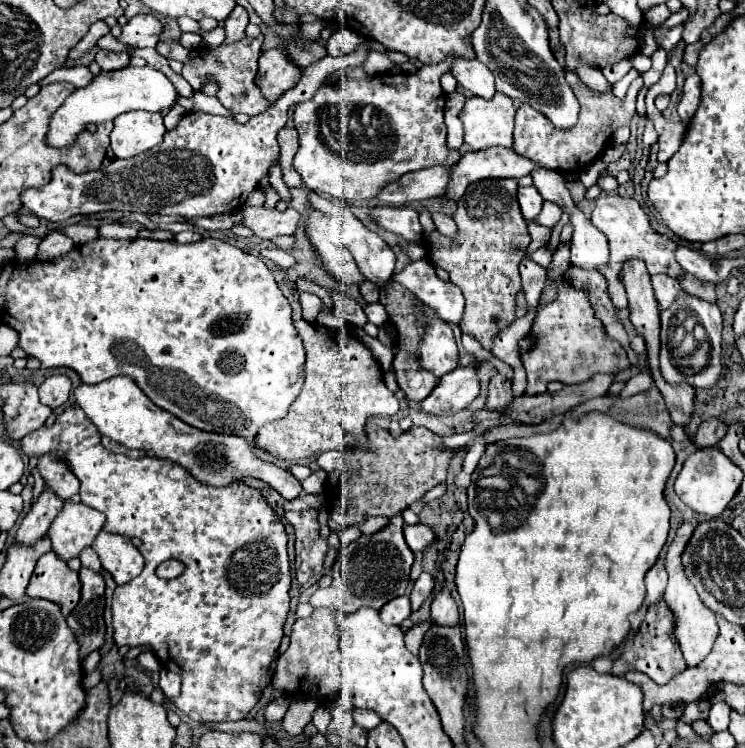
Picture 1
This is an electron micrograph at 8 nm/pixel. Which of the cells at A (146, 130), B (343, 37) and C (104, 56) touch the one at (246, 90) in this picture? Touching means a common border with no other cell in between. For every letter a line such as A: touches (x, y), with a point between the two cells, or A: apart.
A: apart
B: apart
C: apart

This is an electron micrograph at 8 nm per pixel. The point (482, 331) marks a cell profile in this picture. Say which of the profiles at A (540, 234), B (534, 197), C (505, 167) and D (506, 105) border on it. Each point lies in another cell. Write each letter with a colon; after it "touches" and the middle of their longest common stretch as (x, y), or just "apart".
A: touches (530, 239)
B: touches (519, 205)
C: touches (484, 179)
D: apart

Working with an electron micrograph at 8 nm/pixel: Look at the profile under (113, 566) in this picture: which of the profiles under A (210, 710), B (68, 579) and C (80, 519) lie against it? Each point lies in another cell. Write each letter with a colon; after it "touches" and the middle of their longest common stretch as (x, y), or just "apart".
A: touches (141, 570)
B: apart
C: touches (95, 537)

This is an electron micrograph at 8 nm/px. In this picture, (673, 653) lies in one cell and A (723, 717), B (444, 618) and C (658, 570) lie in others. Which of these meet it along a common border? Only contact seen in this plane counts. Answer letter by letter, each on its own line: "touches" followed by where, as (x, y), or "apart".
A: apart
B: apart
C: touches (656, 601)

